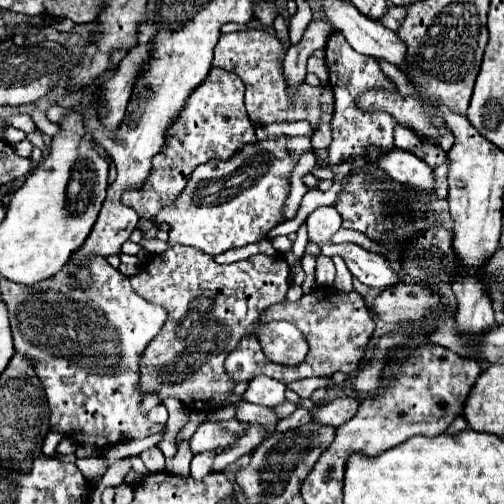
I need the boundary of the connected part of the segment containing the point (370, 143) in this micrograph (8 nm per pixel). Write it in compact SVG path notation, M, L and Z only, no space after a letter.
M332 32L326 44L326 66L328 66L328 82L334 92L334 116L332 116L332 144L328 148L328 164L326 166L336 166L348 156L368 156L370 148L376 148L380 154L386 154L394 148L394 128L396 120L388 112L372 112L364 114L358 112L356 108L356 98L364 90L370 88L394 88L394 82L382 74L380 66L376 64L374 58L358 54L346 38L340 32Z

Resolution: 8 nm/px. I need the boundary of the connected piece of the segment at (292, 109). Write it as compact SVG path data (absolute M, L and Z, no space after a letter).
M248 28L244 32L234 34L222 34L214 48L214 68L224 68L240 76L240 80L246 86L246 110L250 116L250 122L254 126L266 126L274 122L298 122L306 120L316 130L322 122L322 108L320 108L320 86L310 86L306 82L298 84L296 100L290 98L290 86L286 76L282 74L282 42L266 32L266 30L254 30Z

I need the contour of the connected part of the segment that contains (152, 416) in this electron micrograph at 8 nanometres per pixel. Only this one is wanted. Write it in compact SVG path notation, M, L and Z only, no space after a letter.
M164 404L154 406L154 408L148 412L148 420L154 422L154 424L166 424L166 420L168 420L168 410L164 408Z

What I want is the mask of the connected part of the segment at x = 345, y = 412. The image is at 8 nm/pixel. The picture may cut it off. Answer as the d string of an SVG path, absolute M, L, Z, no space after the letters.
M338 398L338 400L330 402L330 404L314 406L310 410L310 416L318 424L326 424L326 426L338 428L338 424L344 424L346 420L350 420L356 410L358 410L356 398Z

